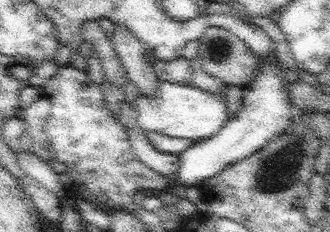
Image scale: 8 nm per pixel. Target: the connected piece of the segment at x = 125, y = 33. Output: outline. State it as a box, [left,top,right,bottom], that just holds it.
[111,23,160,97]

